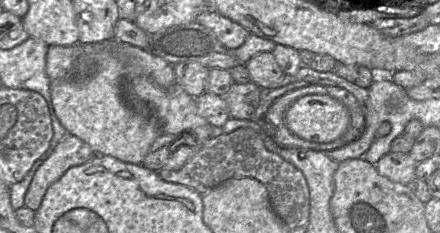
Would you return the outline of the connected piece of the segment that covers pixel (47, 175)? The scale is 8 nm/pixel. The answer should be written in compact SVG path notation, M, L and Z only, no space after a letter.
M67 134L36 171L25 194L24 206L36 211L51 184L59 180L69 168L86 163L95 155L83 140Z

